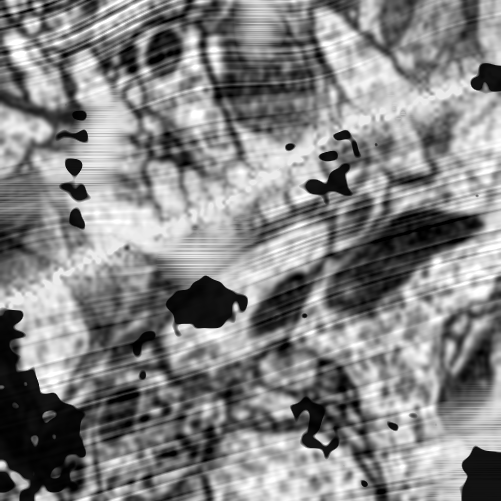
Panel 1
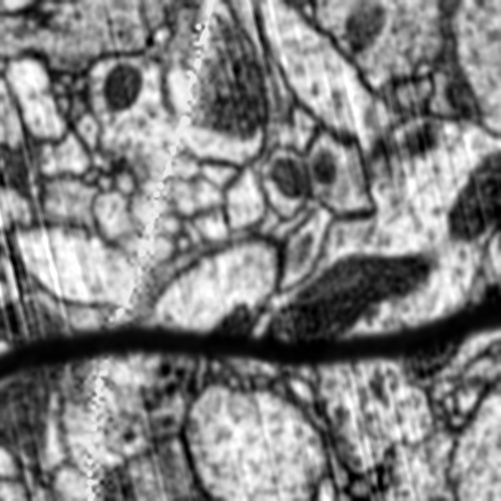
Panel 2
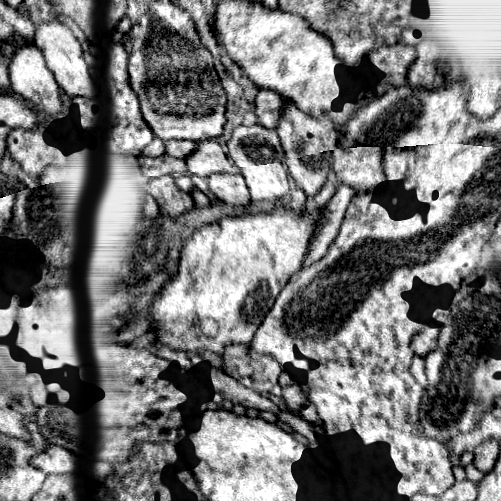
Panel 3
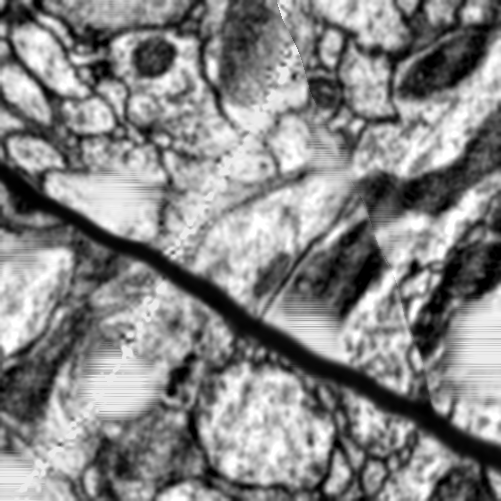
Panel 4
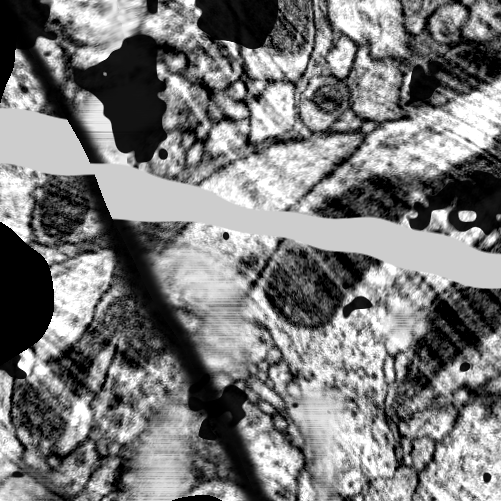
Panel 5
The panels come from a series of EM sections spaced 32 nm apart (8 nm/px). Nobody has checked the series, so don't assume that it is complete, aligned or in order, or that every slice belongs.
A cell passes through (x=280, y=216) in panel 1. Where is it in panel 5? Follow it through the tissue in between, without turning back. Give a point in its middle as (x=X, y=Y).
(x=225, y=137)

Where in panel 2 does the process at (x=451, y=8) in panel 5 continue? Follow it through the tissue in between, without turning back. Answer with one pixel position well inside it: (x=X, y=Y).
(x=411, y=96)

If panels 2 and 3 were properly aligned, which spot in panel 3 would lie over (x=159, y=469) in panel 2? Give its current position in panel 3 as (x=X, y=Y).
(x=153, y=472)

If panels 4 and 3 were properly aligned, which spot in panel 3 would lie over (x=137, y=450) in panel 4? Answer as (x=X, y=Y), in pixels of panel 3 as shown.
(x=122, y=481)

